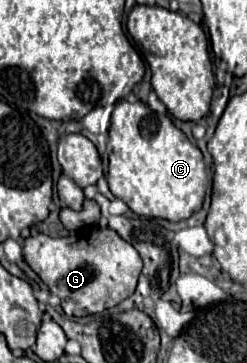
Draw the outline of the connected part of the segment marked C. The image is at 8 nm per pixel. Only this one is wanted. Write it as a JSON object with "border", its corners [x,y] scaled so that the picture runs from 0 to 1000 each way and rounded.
{"border":[[[486,275],[453,309],[437,386],[445,529],[502,551],[543,590],[721,612],[818,573],[834,523],[818,419],[761,391],[753,369],[672,314],[623,314],[583,281],[526,287],[518,275]]]}

